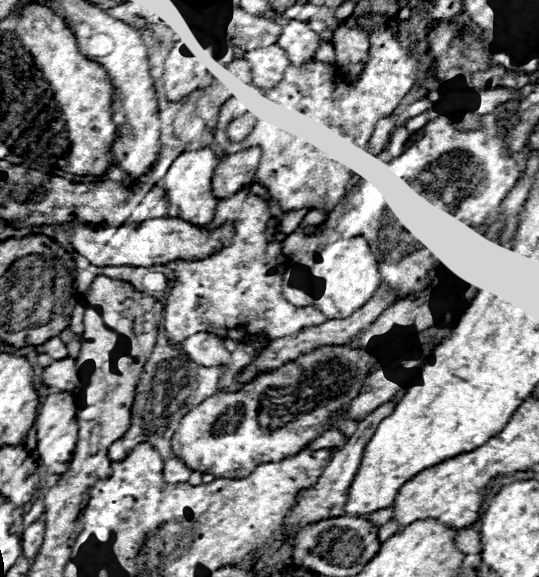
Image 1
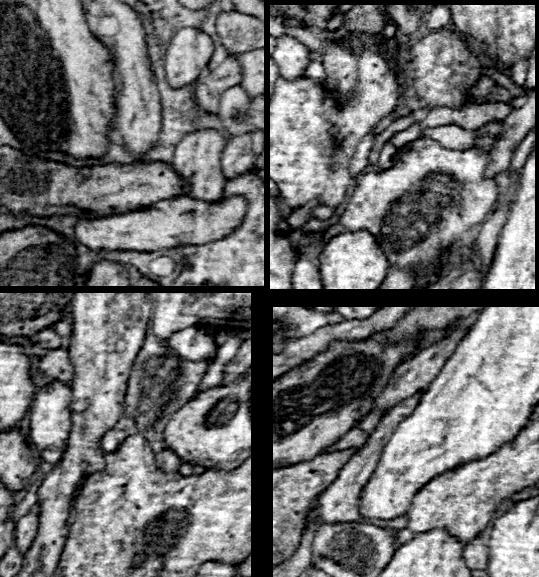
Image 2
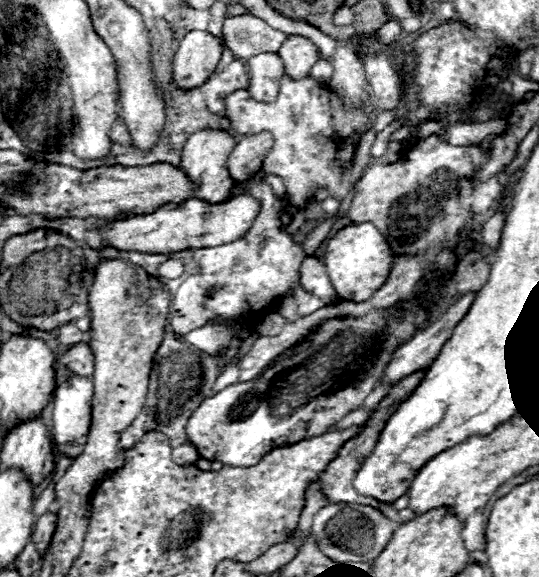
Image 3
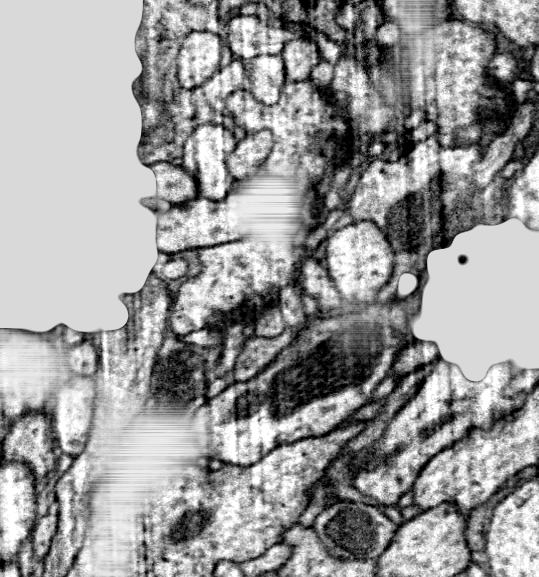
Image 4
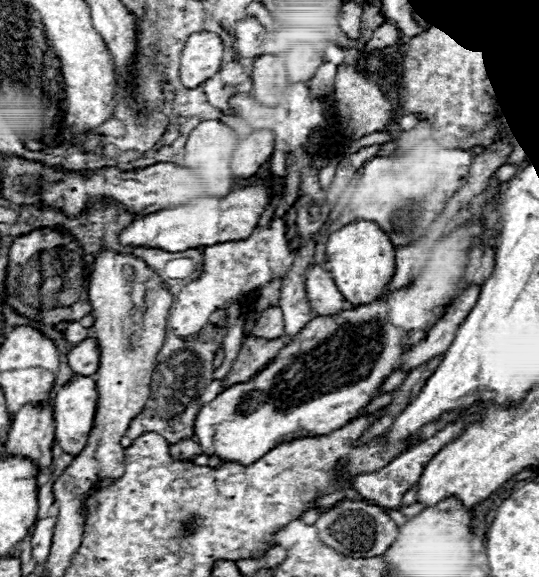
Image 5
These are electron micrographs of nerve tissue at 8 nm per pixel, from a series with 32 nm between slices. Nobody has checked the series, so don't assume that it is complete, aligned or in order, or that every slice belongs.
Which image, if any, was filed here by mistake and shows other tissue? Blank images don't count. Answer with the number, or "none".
none

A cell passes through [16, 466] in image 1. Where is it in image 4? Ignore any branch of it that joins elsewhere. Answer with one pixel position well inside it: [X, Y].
[30, 439]

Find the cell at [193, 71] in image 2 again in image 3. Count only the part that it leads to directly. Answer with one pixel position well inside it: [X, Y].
[200, 53]

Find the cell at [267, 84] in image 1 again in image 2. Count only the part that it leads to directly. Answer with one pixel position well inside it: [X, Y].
[259, 66]

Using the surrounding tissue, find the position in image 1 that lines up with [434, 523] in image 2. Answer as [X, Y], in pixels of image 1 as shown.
[426, 511]

